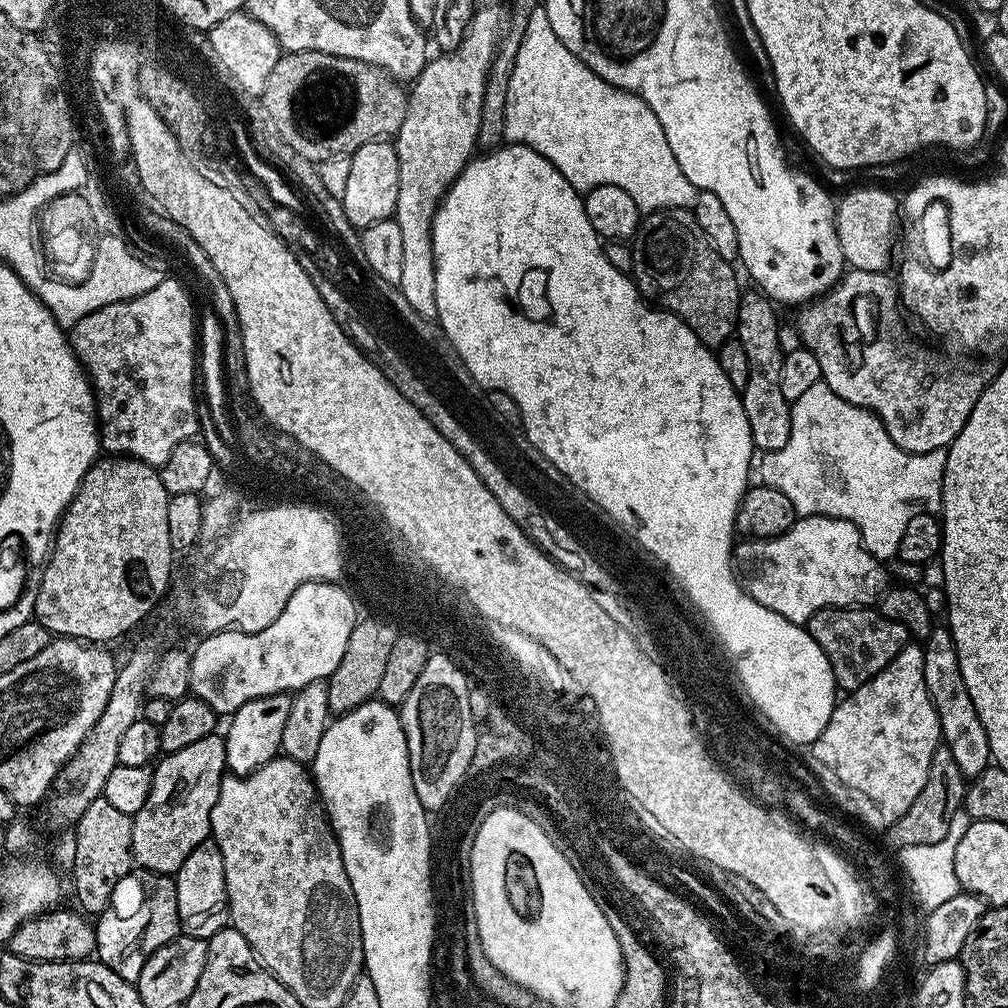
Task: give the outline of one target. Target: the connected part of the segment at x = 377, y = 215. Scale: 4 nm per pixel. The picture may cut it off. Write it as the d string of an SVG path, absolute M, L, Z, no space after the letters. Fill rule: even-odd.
M391 139L366 142L351 153L350 175L346 194L339 197L345 208L346 218L359 230L374 226L374 222L391 220L398 206L398 154Z

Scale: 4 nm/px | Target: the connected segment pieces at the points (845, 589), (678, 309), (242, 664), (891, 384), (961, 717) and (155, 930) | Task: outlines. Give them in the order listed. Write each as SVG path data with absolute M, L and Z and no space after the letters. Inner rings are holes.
M805 516L797 519L790 530L774 538L744 538L741 541L734 548L734 567L740 587L754 598L754 602L766 606L766 610L774 610L774 614L782 614L782 618L801 626L807 625L809 618L823 608L875 605L890 584L888 572L884 569L887 567L868 553L854 522L846 522L842 518Z
M661 208L659 212L649 212L641 219L640 229L630 241L632 250L632 270L631 277L636 281L636 288L640 291L641 296L653 305L659 306L666 312L673 312L674 315L686 322L686 326L690 326L690 330L694 330L694 334L698 334L698 338L708 348L718 350L727 340L733 339L736 334L736 319L738 318L738 310L740 309L740 297L742 295L742 287L740 288L740 280L736 277L736 272L729 261L722 258L722 254L718 254L718 250L714 250L714 246L710 246L710 238L706 238L706 234L702 234L702 226L698 226L696 215L686 208Z
M306 582L302 586L298 586L294 590L294 594L290 594L290 602L286 602L286 610L282 610L282 614L278 614L278 618L274 618L274 622L270 622L270 626L266 626L266 630L258 630L257 632L214 632L203 637L204 640L197 648L191 649L192 661L190 662L190 692L191 695L197 696L202 702L206 702L217 714L231 714L238 711L242 706L246 706L246 702L250 702L254 698L262 698L263 696L279 696L281 694L294 694L302 686L306 686L310 682L318 682L319 680L327 680L331 676L332 671L338 666L338 662L342 662L342 654L346 654L346 642L350 642L350 634L354 630L354 626L358 622L356 616L356 604L353 593L347 588L339 588L341 585L336 582Z
M853 268L845 271L844 275L836 281L835 288L828 289L823 296L803 305L799 309L800 317L794 323L794 331L800 337L800 343L812 351L814 358L818 358L818 366L820 367L820 378L823 384L830 386L830 390L834 390L834 394L838 394L838 398L842 398L846 402L850 402L859 408L867 408L869 412L879 418L884 423L884 428L890 434L890 438L902 450L913 452L914 454L922 454L930 450L938 450L939 448L947 449L954 442L954 438L960 436L962 426L966 426L966 422L970 418L970 414L976 411L976 403L978 398L984 394L986 387L986 376L980 372L940 372L932 380L932 360L928 356L924 356L924 352L920 348L915 348L910 341L904 337L904 328L900 325L900 312L902 313L902 305L898 299L898 284L895 279L888 277L887 271L871 272L870 270L858 270Z
M944 626L933 627L932 633L923 641L922 647L926 690L938 714L943 743L950 750L950 754L954 754L954 762L958 762L958 770L962 770L964 777L976 777L990 766L992 751L988 745L986 730L982 730L978 710L974 702L970 702L970 690L966 690L966 682L962 682L962 670L958 666L958 654L951 631Z
M133 870L117 882L110 894L110 902L95 921L96 951L101 964L105 964L118 978L136 981L142 966L162 946L181 935L178 898L175 897L175 879L168 874L147 870Z

